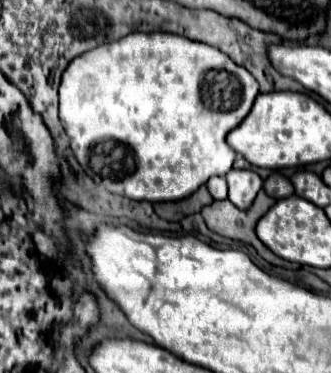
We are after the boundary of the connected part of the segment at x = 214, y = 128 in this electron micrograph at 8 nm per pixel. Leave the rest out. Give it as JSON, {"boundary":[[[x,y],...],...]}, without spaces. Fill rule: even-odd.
{"boundary":[[[131,33],[119,41],[99,45],[69,63],[59,87],[59,119],[65,133],[71,139],[73,155],[77,157],[83,171],[97,185],[105,187],[111,193],[123,195],[127,199],[137,199],[137,201],[179,201],[195,193],[201,185],[209,181],[209,177],[225,175],[233,167],[235,151],[225,143],[225,137],[231,129],[235,129],[247,117],[257,95],[259,95],[259,83],[253,79],[253,75],[249,75],[245,67],[233,63],[227,55],[221,55],[221,51],[217,51],[215,47],[209,47],[207,43],[189,41],[181,35],[169,35],[169,33]]]}

